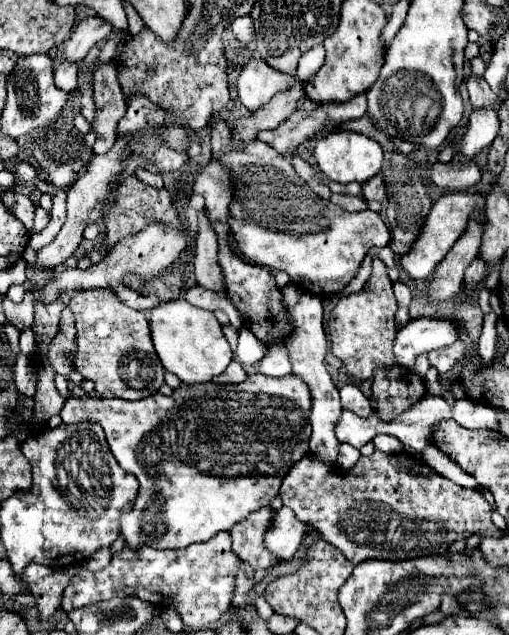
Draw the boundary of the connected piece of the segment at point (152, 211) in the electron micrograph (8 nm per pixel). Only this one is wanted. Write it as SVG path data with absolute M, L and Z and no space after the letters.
M127 177L119 189L117 189L117 197L115 203L111 203L105 211L105 225L107 225L107 247L113 247L115 243L119 243L121 239L139 233L147 223L153 221L161 221L173 227L181 227L181 217L177 213L177 207L173 203L173 199L169 199L171 195L167 193L167 189L157 189L151 185L145 185L143 181L139 181L137 177Z

